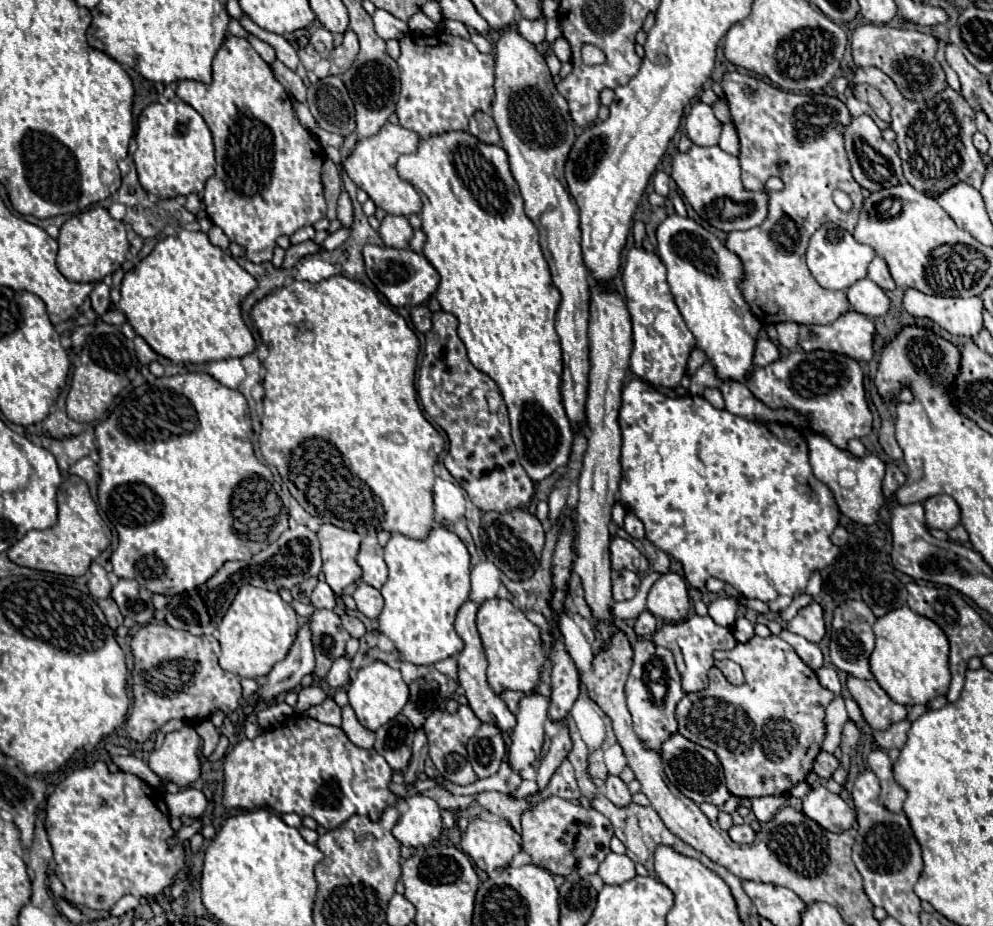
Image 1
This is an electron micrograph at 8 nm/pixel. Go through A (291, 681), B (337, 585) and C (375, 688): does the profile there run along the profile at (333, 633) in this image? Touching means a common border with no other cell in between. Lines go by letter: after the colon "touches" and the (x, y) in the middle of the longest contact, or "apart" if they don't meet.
A: touches (312, 644)
B: apart
C: apart

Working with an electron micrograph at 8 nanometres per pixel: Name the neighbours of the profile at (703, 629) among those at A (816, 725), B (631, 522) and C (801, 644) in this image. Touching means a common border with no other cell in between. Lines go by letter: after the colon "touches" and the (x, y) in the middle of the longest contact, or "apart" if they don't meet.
A: touches (707, 679)
B: apart
C: apart

